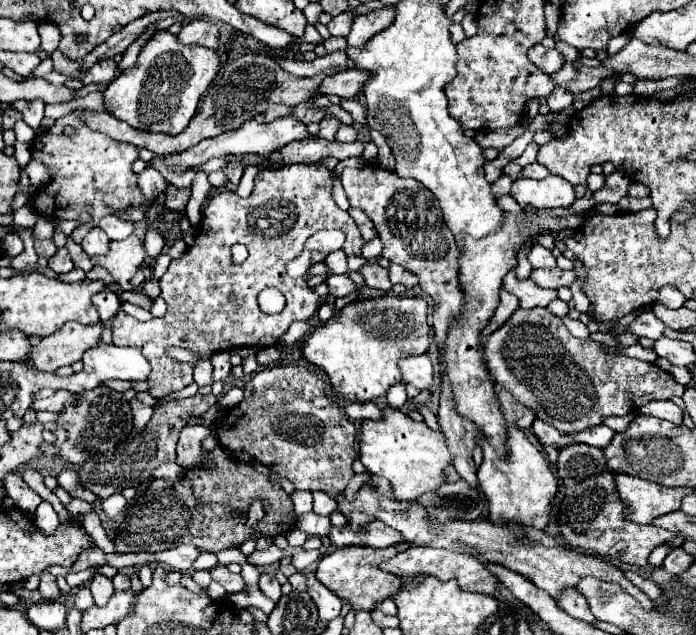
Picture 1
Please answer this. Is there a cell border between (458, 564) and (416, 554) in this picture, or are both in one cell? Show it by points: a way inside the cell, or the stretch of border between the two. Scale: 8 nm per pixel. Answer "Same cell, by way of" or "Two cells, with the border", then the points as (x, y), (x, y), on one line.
Same cell, by way of (450, 558)

